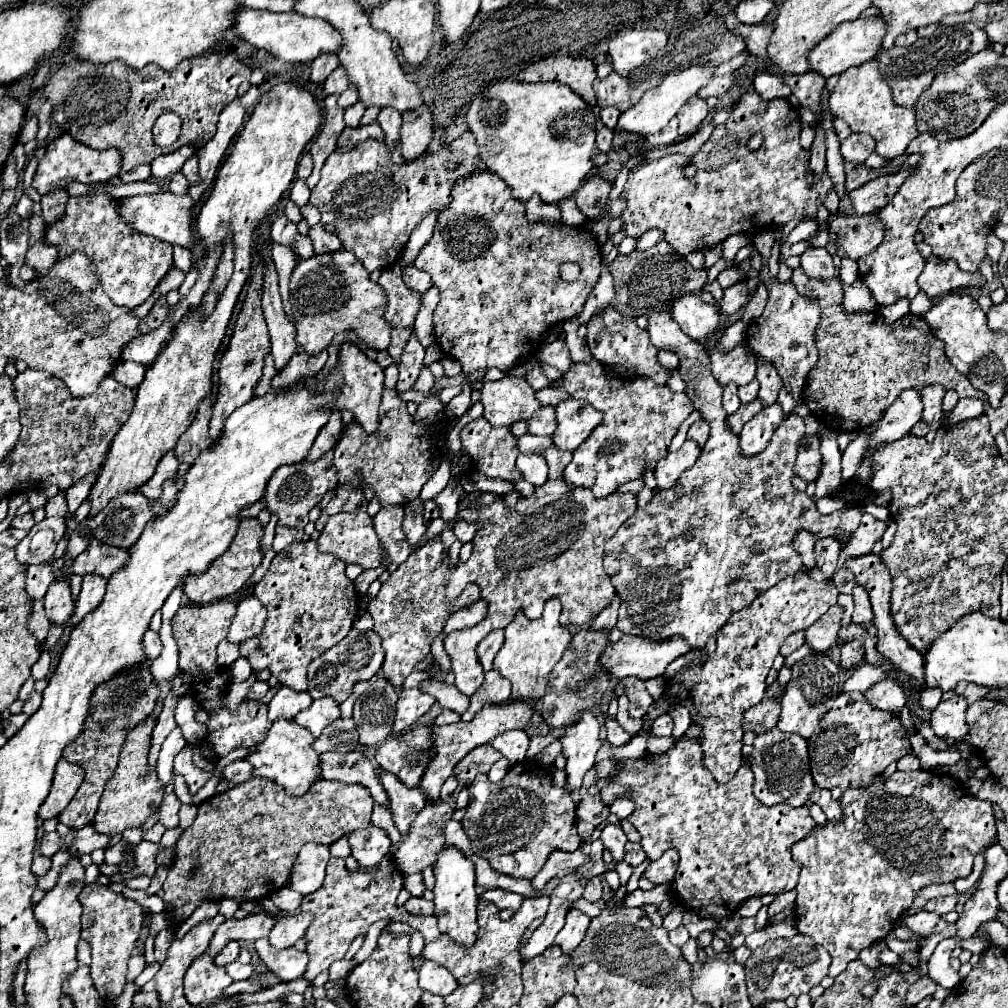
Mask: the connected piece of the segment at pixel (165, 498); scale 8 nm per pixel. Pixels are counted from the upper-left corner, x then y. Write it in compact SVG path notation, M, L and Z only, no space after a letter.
M168 479L162 487L164 487L164 491L162 491L162 495L160 495L160 503L162 503L166 509L172 509L172 505L174 505L174 501L176 501L178 489L176 489L176 485L174 485L172 479Z

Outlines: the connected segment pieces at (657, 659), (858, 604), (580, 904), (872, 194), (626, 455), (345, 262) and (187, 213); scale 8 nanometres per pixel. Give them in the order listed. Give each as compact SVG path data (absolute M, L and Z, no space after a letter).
M624 635L618 643L610 643L604 651L604 655L600 657L600 665L604 665L612 677L624 679L628 675L634 675L638 679L652 679L652 677L662 677L666 667L690 653L692 649L688 649L688 645L684 645L684 641L680 641L680 637L672 637L672 641L644 641L642 637L632 637L632 635Z
M856 585L852 597L854 597L852 621L860 623L860 625L870 623L872 621L872 605L870 605L870 599L868 599L868 591L862 585Z
M583 898L578 899L572 904L573 908L579 909L588 917L593 919L600 915L600 913L606 908L606 902L601 898L596 902L589 902Z
M900 169L898 173L892 173L892 175L880 175L876 179L868 181L866 185L850 191L850 199L852 199L856 213L868 215L868 213L878 211L884 205L888 205L892 201L892 197L896 195L896 191L900 189L902 181L908 179L908 173L910 173L910 169Z
M596 359L590 363L572 363L566 379L558 381L550 381L542 367L534 365L526 373L526 381L536 391L552 385L562 387L570 397L584 397L604 413L604 421L574 451L574 459L564 471L564 479L568 483L590 489L594 497L612 495L620 485L644 475L648 465L654 469L656 463L666 457L668 445L682 421L694 411L694 405L686 393L674 393L668 387L654 383L650 377L618 377Z
M350 251L312 255L308 259L298 261L290 279L290 303L292 303L292 317L294 317L294 327L296 327L296 341L308 355L320 353L324 347L330 345L336 333L348 331L348 329L360 333L360 339L372 349L386 349L390 343L392 327L384 319L384 309L386 309L384 289L380 289L378 283L370 281L368 271Z
M158 193L158 195L138 195L138 197L126 197L120 201L120 215L134 225L136 233L152 235L160 241L168 241L172 245L182 247L196 247L194 231L192 231L192 209L194 201L188 195L174 195L174 193Z

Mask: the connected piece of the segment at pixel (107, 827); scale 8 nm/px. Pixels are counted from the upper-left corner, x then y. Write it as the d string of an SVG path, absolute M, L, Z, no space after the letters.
M150 715L128 733L126 743L120 751L118 767L114 775L108 779L108 785L100 799L100 807L98 807L96 821L94 821L96 831L114 837L128 827L144 825L146 819L160 807L162 795L164 795L164 783L158 779L156 771L148 773L148 749L150 749L154 725L156 725L156 717Z

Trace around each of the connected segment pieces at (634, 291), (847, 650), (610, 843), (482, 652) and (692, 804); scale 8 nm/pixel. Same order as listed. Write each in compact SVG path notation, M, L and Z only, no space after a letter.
M664 239L646 251L632 251L630 255L618 255L608 265L608 271L614 277L616 289L616 297L610 303L610 307L626 317L648 315L652 311L670 311L672 301L688 293L698 293L708 279L708 271L694 269L686 261L686 257L680 257L680 253L676 253L676 249L672 249L672 245Z
M848 641L840 649L840 667L842 669L854 669L864 661L864 645L862 641Z
M606 823L606 827L602 829L602 837L604 845L612 851L612 855L616 857L616 861L622 861L624 859L624 845L628 843L624 831L620 825L614 825L614 823Z
M496 629L496 631L492 631L486 639L482 639L482 641L478 643L476 655L478 655L478 663L482 665L484 673L492 669L492 661L494 661L494 657L496 657L502 641L504 641L504 631L502 631L502 629Z
M680 739L670 751L666 751L666 753L662 753L662 755L646 755L646 757L642 757L642 759L628 759L626 761L626 765L624 765L624 769L614 777L614 783L620 783L620 785L630 785L630 789L632 789L632 801L636 803L636 811L628 817L628 821L640 831L640 835L642 835L642 847L644 847L644 851L646 851L646 855L650 857L650 859L658 859L666 849L676 849L678 853L680 853L680 865L678 865L678 871L676 871L676 877L674 877L674 885L672 885L672 891L676 891L676 899L680 899L680 903L686 907L686 909L690 909L690 911L694 911L698 917L702 917L702 919L728 919L730 915L734 915L736 911L738 911L738 907L746 901L746 899L750 899L750 897L762 897L762 895L768 895L768 893L772 893L772 895L778 895L778 893L786 893L786 891L792 891L794 887L796 887L796 883L798 883L798 873L800 873L800 865L792 859L792 853L790 853L790 849L792 849L792 845L796 843L796 841L800 841L804 835L808 835L814 827L816 827L816 823L814 823L814 819L808 815L808 807L790 807L790 805L786 805L786 803L778 803L778 805L772 805L772 807L766 807L766 805L762 805L754 795L752 795L752 771L750 771L750 763L748 763L748 759L742 763L742 769L738 769L738 773L726 783L726 785L720 785L720 783L716 783L714 781L713 776L710 771L702 765L702 748L700 743L696 741L696 739Z

